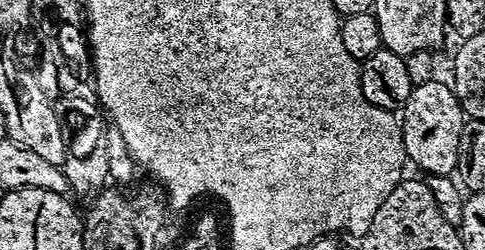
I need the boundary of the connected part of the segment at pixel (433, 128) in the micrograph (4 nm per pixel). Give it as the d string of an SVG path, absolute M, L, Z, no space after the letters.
M433 78L412 86L401 108L399 129L410 162L415 162L427 175L450 176L457 168L457 149L465 116L454 90L446 82L439 82Z

